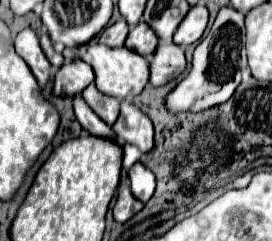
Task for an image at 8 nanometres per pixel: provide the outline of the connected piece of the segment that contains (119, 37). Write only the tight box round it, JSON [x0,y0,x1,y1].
[100,19,130,47]

